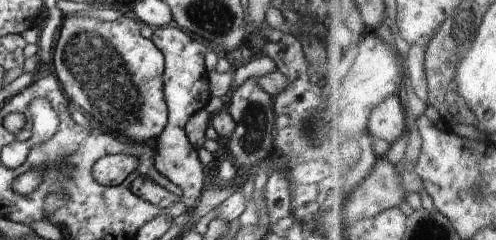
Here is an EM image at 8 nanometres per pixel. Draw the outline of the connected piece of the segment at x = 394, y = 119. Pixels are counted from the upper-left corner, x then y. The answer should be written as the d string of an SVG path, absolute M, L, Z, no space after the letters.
M399 95L388 97L379 104L371 116L370 137L382 138L390 143L408 135L406 103Z

